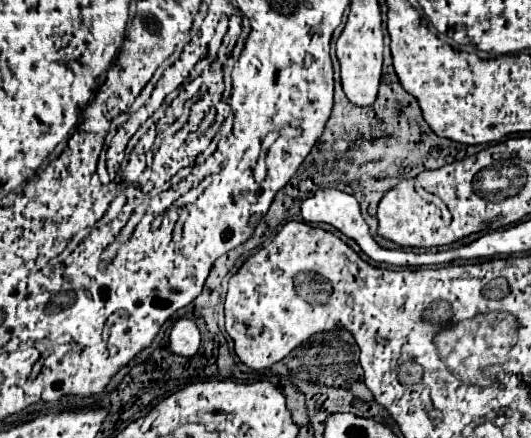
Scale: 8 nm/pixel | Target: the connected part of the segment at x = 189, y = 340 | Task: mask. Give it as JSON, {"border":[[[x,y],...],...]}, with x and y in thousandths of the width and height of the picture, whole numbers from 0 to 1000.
{"border":[[[337,728],[318,765],[318,792],[326,806],[348,811],[348,815],[363,815],[375,797],[375,751],[363,733],[356,728]]]}

